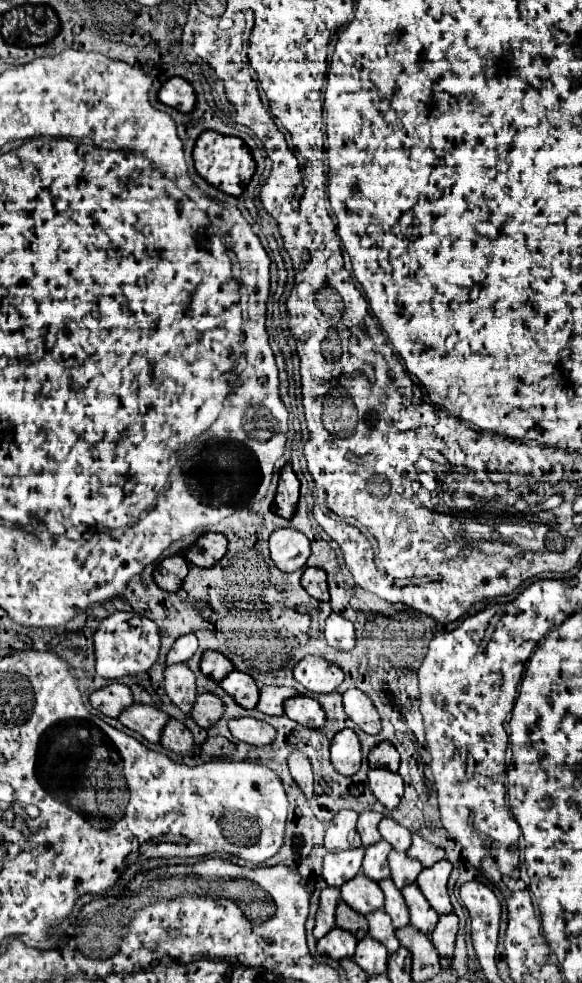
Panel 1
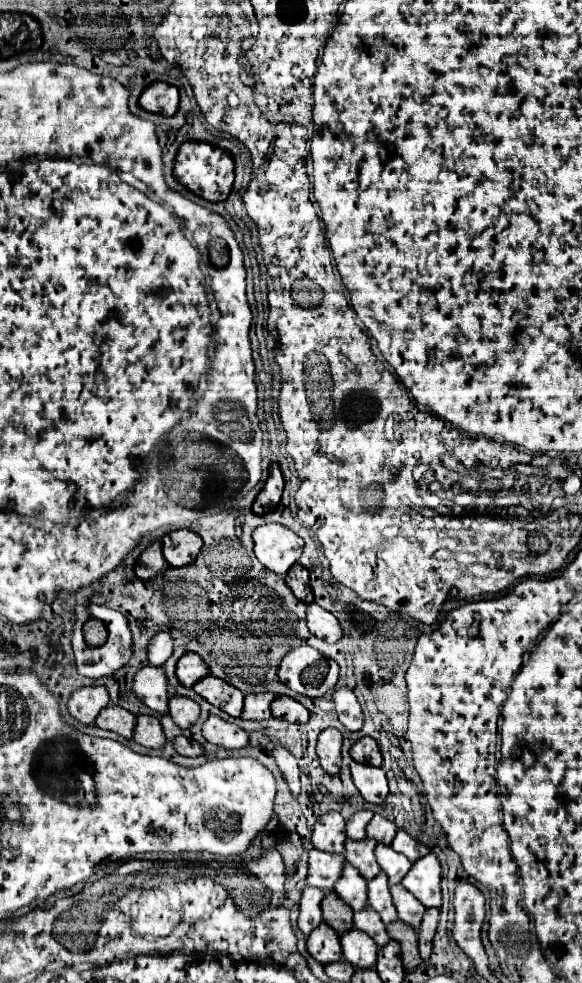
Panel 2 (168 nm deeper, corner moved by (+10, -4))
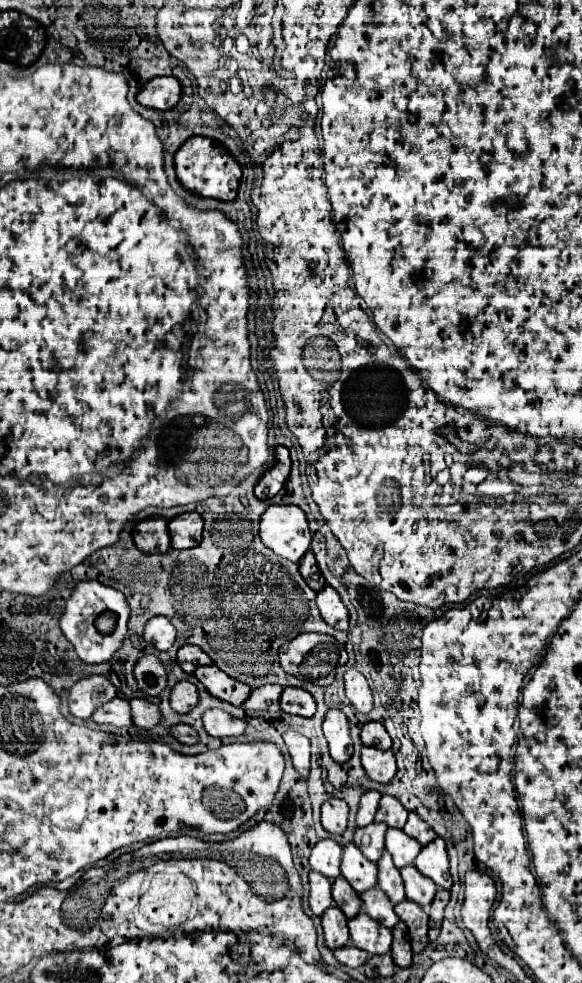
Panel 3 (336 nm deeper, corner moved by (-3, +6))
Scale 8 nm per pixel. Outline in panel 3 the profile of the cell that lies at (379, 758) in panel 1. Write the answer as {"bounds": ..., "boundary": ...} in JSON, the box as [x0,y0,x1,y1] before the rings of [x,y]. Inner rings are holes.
{"bounds":[361,722,391,750],"boundary":[[[367,722],[361,730],[361,742],[363,746],[377,746],[381,750],[391,748],[391,738],[381,722]]]}

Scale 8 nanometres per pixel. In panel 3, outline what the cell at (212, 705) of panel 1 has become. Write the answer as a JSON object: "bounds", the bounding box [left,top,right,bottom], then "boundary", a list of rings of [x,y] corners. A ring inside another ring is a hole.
{"bounds":[169,682,199,714],"boundary":[[[177,682],[173,688],[171,688],[171,696],[169,696],[169,704],[175,712],[179,714],[187,714],[189,710],[193,710],[199,702],[199,696],[197,696],[197,688],[191,684],[191,682]]]}

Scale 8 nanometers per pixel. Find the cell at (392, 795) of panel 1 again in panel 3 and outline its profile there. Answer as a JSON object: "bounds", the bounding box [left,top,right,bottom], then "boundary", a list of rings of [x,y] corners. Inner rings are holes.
{"bounds":[361,746,397,784],"boundary":[[[363,746],[361,762],[363,762],[367,776],[375,782],[387,784],[393,780],[395,772],[397,772],[393,750],[379,750],[379,748],[371,748],[371,746]]]}

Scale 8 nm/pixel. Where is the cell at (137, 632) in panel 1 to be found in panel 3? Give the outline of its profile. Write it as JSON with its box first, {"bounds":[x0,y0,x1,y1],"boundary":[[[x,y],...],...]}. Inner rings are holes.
{"bounds":[59,580,129,664],"boundary":[[[85,580],[85,582],[77,582],[71,596],[67,598],[67,614],[61,616],[59,626],[65,638],[75,646],[77,656],[85,664],[101,664],[101,662],[107,662],[113,656],[113,652],[121,648],[123,636],[127,632],[127,620],[129,620],[129,604],[121,592],[117,592],[115,588],[103,586],[97,580]],[[103,612],[117,614],[117,626],[111,634],[101,634],[95,628],[95,618],[101,616]]]}

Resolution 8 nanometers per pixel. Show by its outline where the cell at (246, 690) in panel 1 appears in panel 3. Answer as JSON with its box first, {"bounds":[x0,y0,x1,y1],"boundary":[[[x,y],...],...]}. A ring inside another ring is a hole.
{"bounds":[195,666,249,706],"boundary":[[[201,666],[195,672],[195,678],[207,688],[207,692],[223,702],[229,702],[233,706],[241,706],[245,698],[249,696],[249,686],[243,682],[237,682],[223,674],[217,666]]]}

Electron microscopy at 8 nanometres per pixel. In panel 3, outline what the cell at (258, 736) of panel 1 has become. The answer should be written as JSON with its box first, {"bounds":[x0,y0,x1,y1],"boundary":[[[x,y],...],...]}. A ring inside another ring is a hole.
{"bounds":[203,708,247,738],"boundary":[[[213,708],[203,714],[203,728],[209,736],[233,738],[233,736],[241,736],[245,732],[247,724],[243,720],[229,716],[227,712],[223,712],[219,708]]]}

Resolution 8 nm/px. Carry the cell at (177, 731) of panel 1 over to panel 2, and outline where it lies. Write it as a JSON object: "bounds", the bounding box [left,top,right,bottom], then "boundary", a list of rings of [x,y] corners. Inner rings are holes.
{"bounds":[134,716,166,748],"boundary":[[[138,716],[134,740],[146,748],[164,748],[166,736],[160,720],[154,716]]]}

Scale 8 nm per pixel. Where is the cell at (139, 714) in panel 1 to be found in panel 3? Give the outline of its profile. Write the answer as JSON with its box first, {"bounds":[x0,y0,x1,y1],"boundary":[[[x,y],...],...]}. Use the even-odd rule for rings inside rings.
{"bounds":[93,698,131,726],"boundary":[[[113,698],[111,702],[103,704],[93,712],[95,724],[109,724],[109,726],[131,726],[131,714],[129,714],[129,702],[125,698]]]}

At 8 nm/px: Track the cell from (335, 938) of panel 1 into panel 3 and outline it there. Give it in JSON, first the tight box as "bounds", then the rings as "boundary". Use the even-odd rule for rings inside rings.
{"bounds":[321,906,349,950],"boundary":[[[331,906],[329,910],[323,912],[321,926],[323,926],[325,942],[327,942],[327,948],[329,950],[337,950],[337,948],[349,944],[347,918],[345,918],[345,914],[337,906]]]}

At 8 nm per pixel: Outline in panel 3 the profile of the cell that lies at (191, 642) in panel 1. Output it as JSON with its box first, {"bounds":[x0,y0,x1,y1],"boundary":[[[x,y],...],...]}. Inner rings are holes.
{"bounds":[143,616,177,652],"boundary":[[[153,616],[145,624],[145,630],[143,630],[145,642],[163,652],[171,648],[171,644],[175,642],[175,636],[177,636],[177,632],[175,632],[173,624],[169,622],[169,618],[165,618],[165,616]]]}

